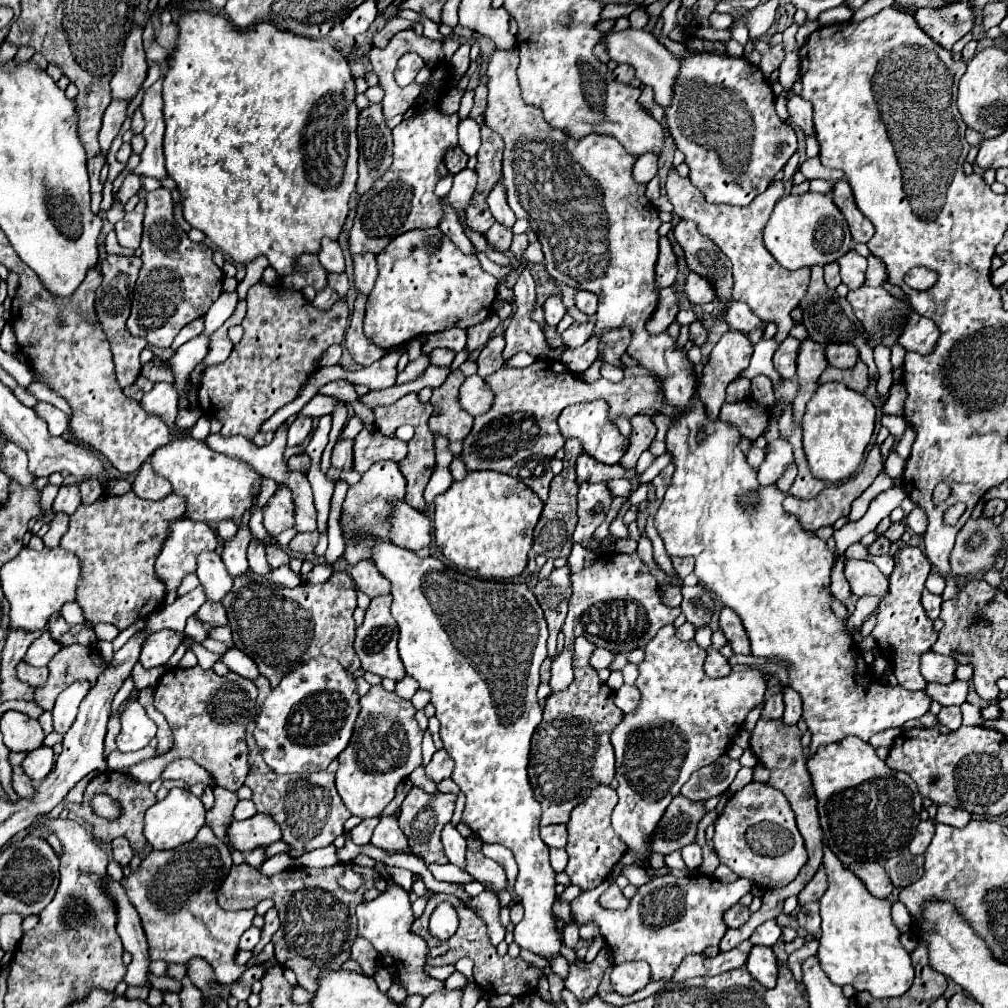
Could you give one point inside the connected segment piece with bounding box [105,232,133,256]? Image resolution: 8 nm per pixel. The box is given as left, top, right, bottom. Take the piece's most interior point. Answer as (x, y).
(112, 246)

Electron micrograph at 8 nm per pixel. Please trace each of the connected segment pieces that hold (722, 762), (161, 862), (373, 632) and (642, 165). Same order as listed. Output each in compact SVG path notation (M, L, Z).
M721 756L717 762L697 770L681 788L681 794L691 802L705 802L713 796L719 796L729 788L739 768L741 768L739 760Z
M203 826L189 844L183 844L177 850L151 850L143 858L139 868L121 880L121 886L125 886L125 894L129 894L129 902L133 902L141 918L147 944L149 944L149 960L163 960L167 964L187 966L187 960L203 958L213 966L217 980L237 982L241 978L247 966L239 966L235 962L235 956L239 952L239 938L251 926L255 910L225 912L217 904L215 890L221 884L227 870L229 870L227 868L227 846L219 838L215 838L209 826Z
M385 594L385 596L377 596L371 600L367 612L365 612L365 620L363 624L357 628L357 638L355 638L355 654L359 656L361 660L361 668L365 672L373 672L381 678L391 678L395 682L399 682L403 676L405 676L405 668L403 668L403 662L399 658L399 652L397 652L397 622L393 620L391 616L391 594Z
M645 152L643 156L639 156L635 168L633 168L633 176L637 182L643 182L647 184L655 174L657 174L657 162L659 162L659 156L655 152Z

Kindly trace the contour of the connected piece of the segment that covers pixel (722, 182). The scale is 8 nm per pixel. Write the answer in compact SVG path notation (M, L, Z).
M697 52L681 58L681 72L673 86L673 102L665 108L665 120L669 136L677 150L685 154L689 166L689 178L709 202L747 206L759 196L773 180L773 176L785 166L785 162L797 150L797 136L793 126L783 122L775 112L775 96L771 84L763 72L745 58L733 58L727 54Z

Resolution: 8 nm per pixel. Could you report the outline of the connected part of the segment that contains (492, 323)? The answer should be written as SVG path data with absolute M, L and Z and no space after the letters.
M489 314L489 318L487 318L481 326L473 326L473 330L467 330L467 334L469 334L469 340L467 340L469 350L473 352L473 350L477 350L477 348L483 348L483 344L489 340L491 332L499 326L499 322L501 322L499 316Z

